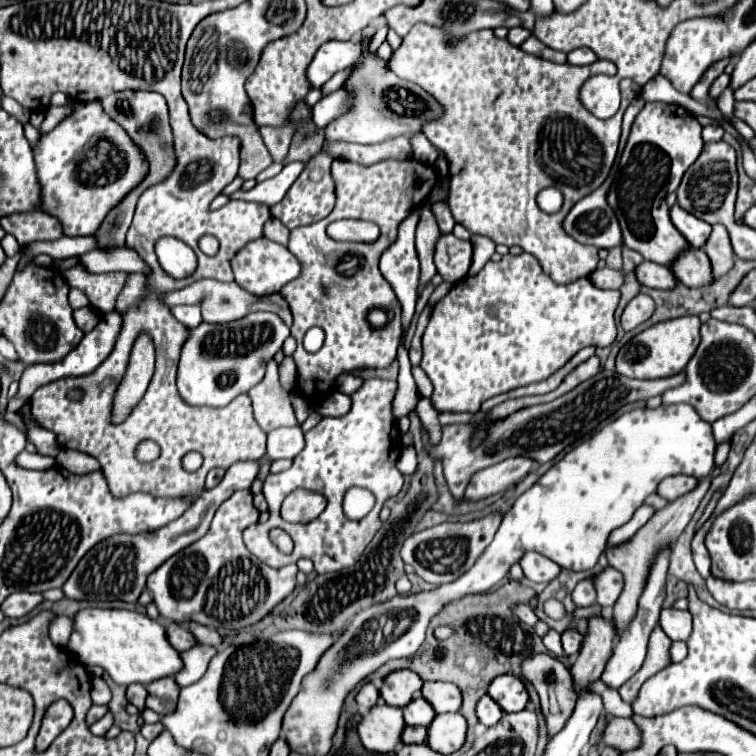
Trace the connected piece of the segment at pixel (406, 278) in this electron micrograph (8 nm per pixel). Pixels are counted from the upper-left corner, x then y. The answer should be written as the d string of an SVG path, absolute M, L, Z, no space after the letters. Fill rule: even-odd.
M415 208L410 216L400 223L398 240L380 258L380 272L390 282L402 304L404 330L414 316L414 306L418 300L420 262L414 248L414 232L419 219L420 209Z

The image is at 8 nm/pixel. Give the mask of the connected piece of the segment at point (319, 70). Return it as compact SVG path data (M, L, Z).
M326 42L318 48L314 60L306 70L306 80L312 82L312 88L320 88L326 80L330 80L338 70L348 68L360 56L360 44L348 42Z

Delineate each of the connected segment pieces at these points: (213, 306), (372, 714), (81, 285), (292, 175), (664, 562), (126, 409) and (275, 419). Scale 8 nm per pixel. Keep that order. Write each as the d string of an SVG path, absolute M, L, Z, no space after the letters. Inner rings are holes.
M198 280L182 290L176 290L176 292L170 292L166 296L162 296L162 302L168 304L168 306L176 306L176 304L198 304L202 308L202 318L204 322L210 322L210 324L224 324L224 322L232 322L232 320L238 320L250 312L256 312L256 310L262 310L262 312L274 312L278 316L284 316L288 318L290 316L290 308L288 304L284 302L284 298L280 294L270 294L270 296L254 296L246 290L242 290L236 282L218 282L218 280Z
M378 700L378 704L362 716L358 724L358 736L366 750L390 754L400 742L404 726L406 724L402 718L402 708L394 708Z
M74 266L64 272L64 278L70 288L86 292L90 304L102 312L102 310L116 310L116 296L124 286L126 274L124 272L90 274L82 266Z
M290 162L288 166L282 168L282 172L270 180L258 182L252 190L238 190L232 196L228 196L230 200L248 200L248 202L258 202L258 204L266 204L266 206L274 206L278 204L286 190L292 186L292 182L298 178L298 174L304 170L304 162Z
M664 546L662 552L658 552L654 556L654 562L652 562L648 578L646 578L646 586L644 586L642 596L638 600L638 614L634 616L634 620L630 622L630 626L626 626L626 630L622 630L618 634L618 640L614 644L614 654L610 656L610 662L606 664L606 670L602 672L602 678L600 678L608 688L618 690L626 680L630 680L640 670L640 666L644 662L648 636L654 630L654 626L658 624L662 602L666 598L666 574L668 574L668 566L670 566L670 552L672 552L672 546Z
M140 332L130 354L130 362L126 374L116 388L114 404L112 404L112 424L122 424L132 408L144 396L148 382L154 372L154 344L146 332Z
M274 362L268 368L264 380L256 384L248 396L252 398L254 418L264 432L270 432L278 426L298 426L288 392L278 382L278 366Z

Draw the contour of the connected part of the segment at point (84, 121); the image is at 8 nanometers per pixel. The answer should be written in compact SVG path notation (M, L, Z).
M98 100L76 102L72 116L62 120L50 134L42 134L34 148L34 162L38 166L38 184L42 186L40 210L58 218L66 236L94 234L110 208L114 208L134 186L138 186L148 172L142 150L134 146L128 134L102 112Z

